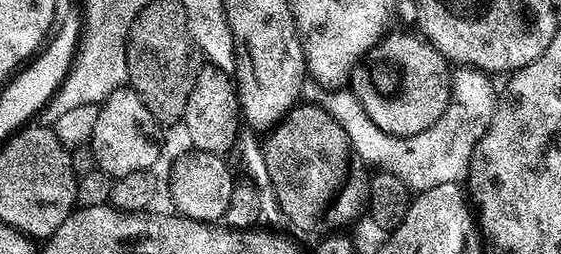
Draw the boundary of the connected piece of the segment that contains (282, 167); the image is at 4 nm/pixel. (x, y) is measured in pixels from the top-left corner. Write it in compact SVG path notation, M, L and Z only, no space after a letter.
M301 102L284 116L268 138L263 140L262 146L266 169L272 178L271 192L276 196L279 214L285 215L298 230L328 233L331 227L348 227L360 214L365 214L370 198L369 168L356 155L342 125L338 125L330 113Z

